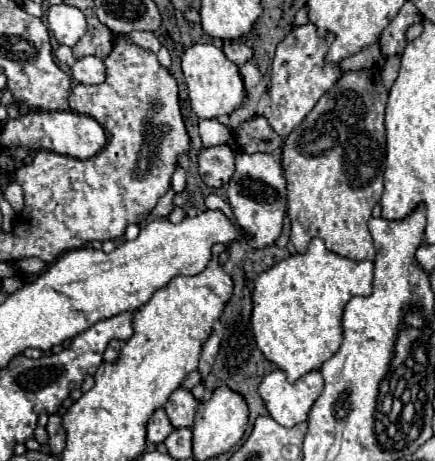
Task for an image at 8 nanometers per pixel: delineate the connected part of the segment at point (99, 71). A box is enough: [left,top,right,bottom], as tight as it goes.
[72,57,106,85]

